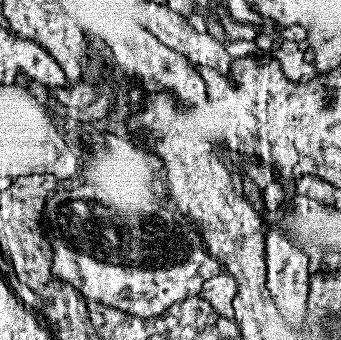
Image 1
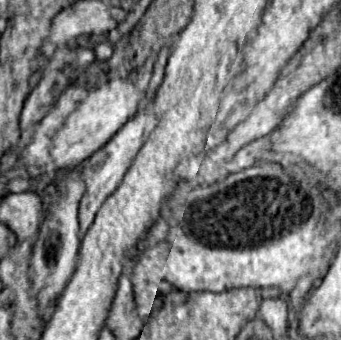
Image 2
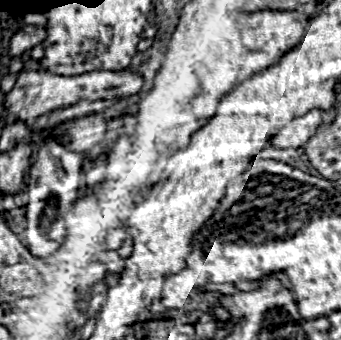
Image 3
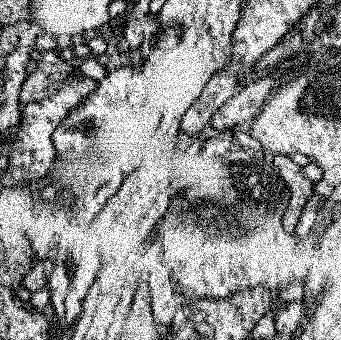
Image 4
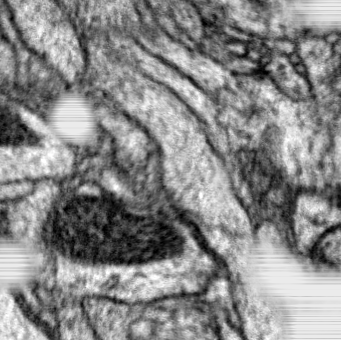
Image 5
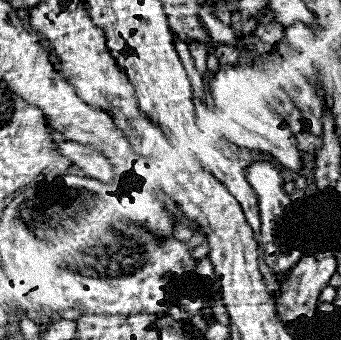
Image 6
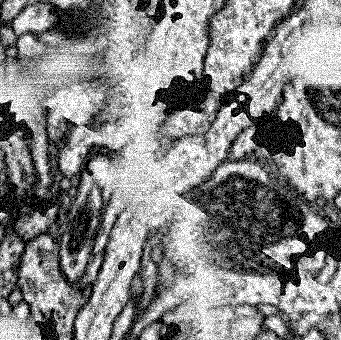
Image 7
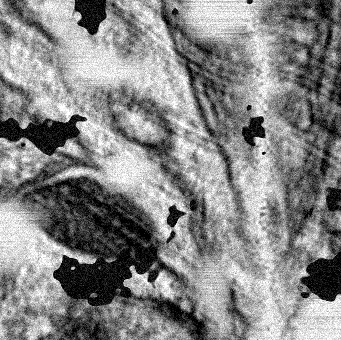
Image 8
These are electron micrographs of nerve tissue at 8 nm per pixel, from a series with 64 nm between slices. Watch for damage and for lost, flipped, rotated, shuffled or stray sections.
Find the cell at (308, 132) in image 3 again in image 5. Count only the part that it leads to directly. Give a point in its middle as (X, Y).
(117, 186)

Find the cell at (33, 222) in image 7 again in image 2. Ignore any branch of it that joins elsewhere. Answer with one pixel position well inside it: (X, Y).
(20, 210)

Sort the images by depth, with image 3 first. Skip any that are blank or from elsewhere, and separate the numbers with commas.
3, 8, 7, 6, 2, 4, 5, 1

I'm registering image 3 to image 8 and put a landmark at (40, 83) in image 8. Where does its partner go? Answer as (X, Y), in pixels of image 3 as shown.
(314, 73)

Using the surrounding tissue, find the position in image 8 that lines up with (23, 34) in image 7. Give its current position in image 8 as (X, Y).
(301, 44)

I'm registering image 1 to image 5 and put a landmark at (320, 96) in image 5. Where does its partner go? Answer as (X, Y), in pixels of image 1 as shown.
(323, 89)

